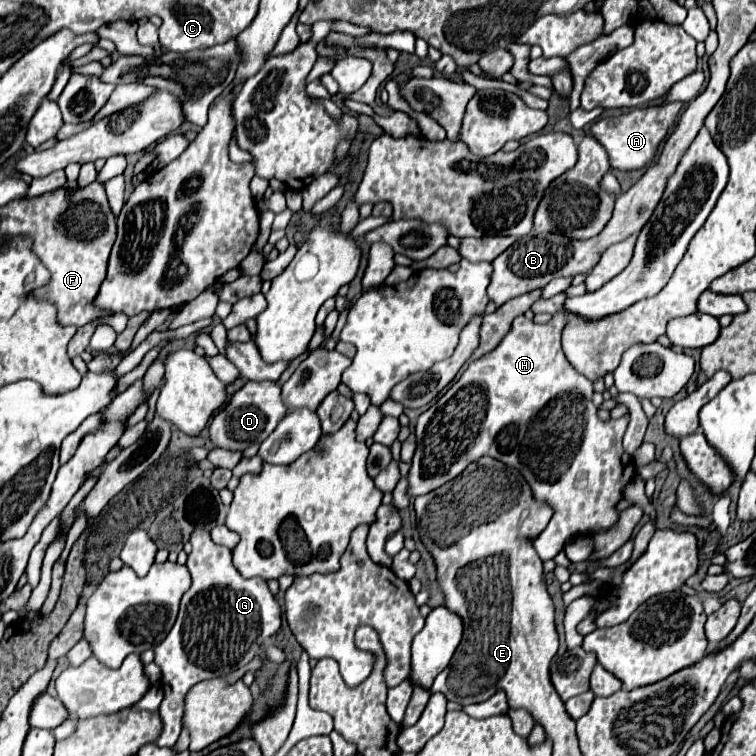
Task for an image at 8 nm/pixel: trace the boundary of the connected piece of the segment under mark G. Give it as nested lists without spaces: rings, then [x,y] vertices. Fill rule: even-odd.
[[[195,529],[191,533],[191,553],[187,557],[187,569],[193,577],[193,585],[181,599],[181,611],[179,617],[169,631],[169,635],[155,647],[155,663],[161,667],[161,685],[165,691],[165,699],[159,707],[159,715],[163,721],[163,731],[157,739],[159,747],[173,747],[179,733],[181,733],[181,717],[183,717],[183,697],[189,687],[193,687],[199,681],[223,677],[233,669],[245,667],[259,651],[261,643],[277,633],[281,625],[281,609],[271,591],[267,589],[267,583],[259,577],[243,579],[237,569],[231,563],[231,551],[223,545],[215,545],[209,531]]]

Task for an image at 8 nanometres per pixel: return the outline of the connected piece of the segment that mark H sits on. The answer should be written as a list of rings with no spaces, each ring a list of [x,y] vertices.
[[[561,315],[543,325],[517,317],[511,331],[493,351],[469,363],[459,381],[417,419],[417,451],[411,461],[407,487],[409,497],[425,495],[455,479],[469,463],[485,455],[503,461],[525,477],[537,501],[545,501],[553,509],[547,527],[531,541],[543,561],[553,559],[569,537],[611,527],[619,515],[615,503],[621,499],[623,487],[633,479],[633,461],[621,447],[629,413],[609,421],[597,417],[597,407],[591,401],[591,381],[577,373],[561,351],[563,325],[565,319]]]

